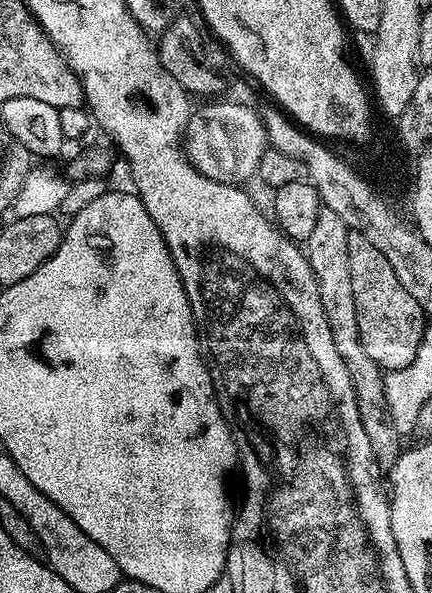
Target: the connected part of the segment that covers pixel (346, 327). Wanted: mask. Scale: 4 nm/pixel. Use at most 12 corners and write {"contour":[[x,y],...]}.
{"contour":[[321,212],[306,253],[373,459],[402,452],[384,372],[361,344],[348,226]]}

